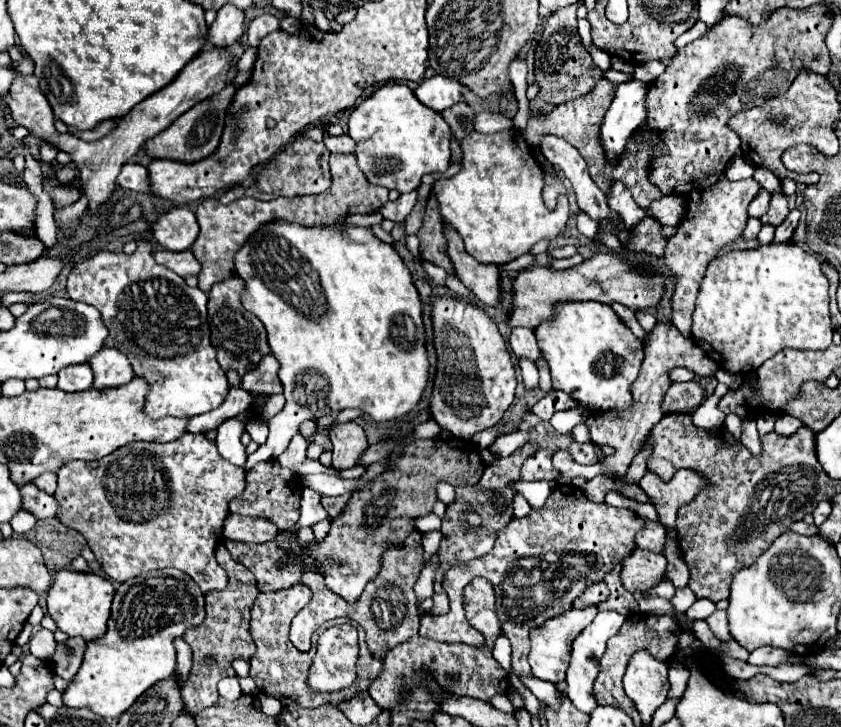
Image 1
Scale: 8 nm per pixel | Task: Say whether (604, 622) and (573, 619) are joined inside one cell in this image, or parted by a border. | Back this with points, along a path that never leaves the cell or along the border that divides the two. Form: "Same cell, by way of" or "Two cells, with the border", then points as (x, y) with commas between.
Two cells, with the border (563, 685), (565, 683), (566, 670), (568, 669), (569, 651), (571, 651), (572, 642), (586, 626), (589, 626), (594, 621), (599, 611)

